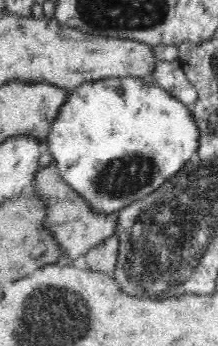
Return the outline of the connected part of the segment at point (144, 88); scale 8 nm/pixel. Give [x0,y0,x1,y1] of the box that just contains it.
[45,77,201,213]

